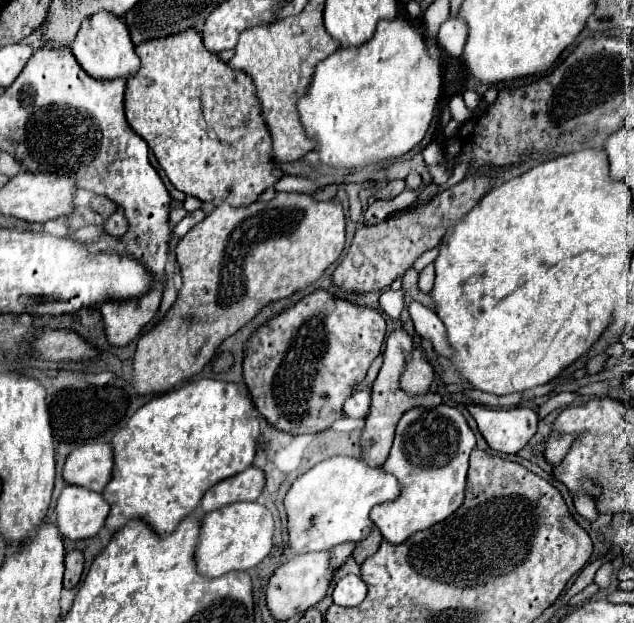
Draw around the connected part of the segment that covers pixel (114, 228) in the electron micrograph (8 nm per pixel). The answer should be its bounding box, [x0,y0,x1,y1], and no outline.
[105,210,127,236]

